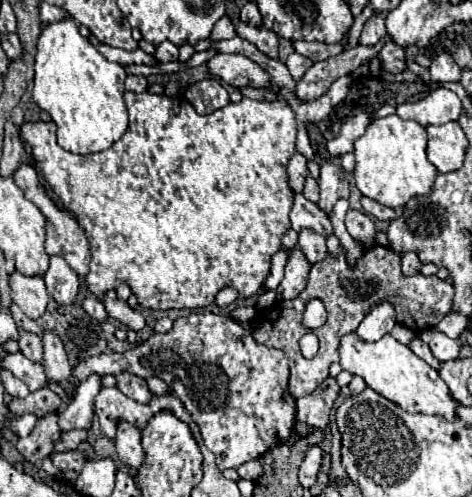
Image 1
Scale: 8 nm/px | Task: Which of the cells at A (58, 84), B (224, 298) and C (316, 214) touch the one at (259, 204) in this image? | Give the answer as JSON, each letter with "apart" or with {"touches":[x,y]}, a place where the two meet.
{"A":{"touches":[97,151]},"B":{"touches":[225,287]},"C":{"touches":[290,210]}}

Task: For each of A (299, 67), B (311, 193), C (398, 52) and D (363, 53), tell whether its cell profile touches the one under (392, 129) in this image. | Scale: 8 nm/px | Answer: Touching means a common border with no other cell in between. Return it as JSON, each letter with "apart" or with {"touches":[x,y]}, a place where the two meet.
{"A":"apart","B":"apart","C":"apart","D":"apart"}

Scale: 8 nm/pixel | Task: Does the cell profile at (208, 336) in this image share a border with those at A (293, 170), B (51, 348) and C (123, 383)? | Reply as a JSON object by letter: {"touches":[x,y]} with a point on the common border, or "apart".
{"A":"apart","B":{"touches":[69,379]},"C":{"touches":[131,373]}}

